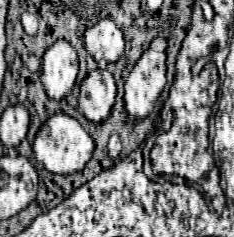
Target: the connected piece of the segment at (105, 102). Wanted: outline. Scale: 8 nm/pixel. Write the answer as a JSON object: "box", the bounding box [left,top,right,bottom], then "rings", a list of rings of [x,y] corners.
{"box":[79,69,117,123],"rings":[[[107,69],[89,71],[79,85],[81,113],[93,123],[101,123],[111,113],[111,107],[115,103],[115,93],[117,93],[115,79]]]}

